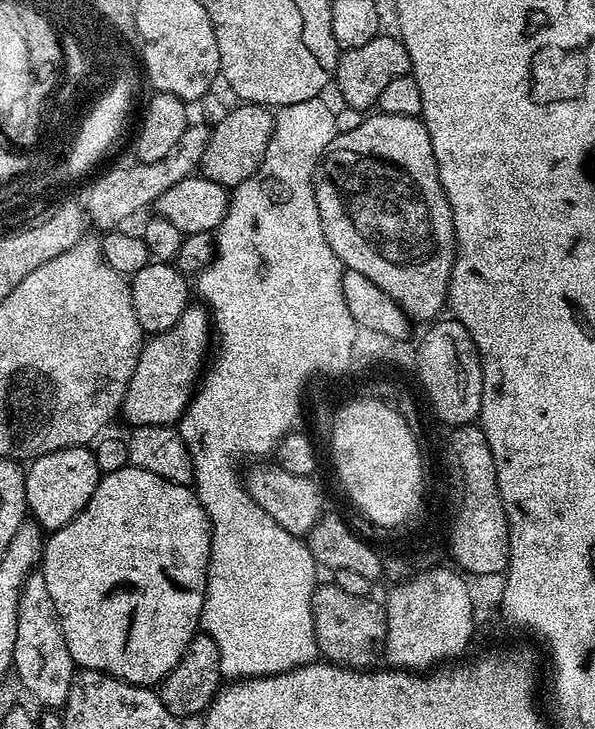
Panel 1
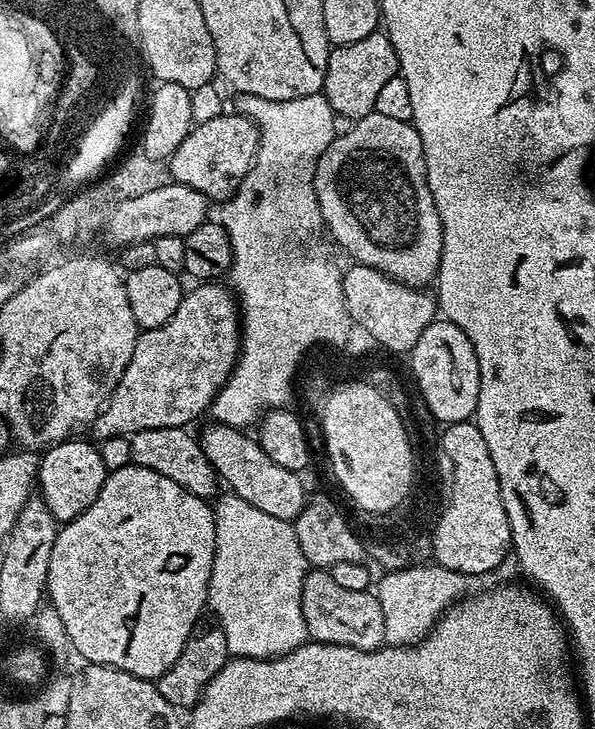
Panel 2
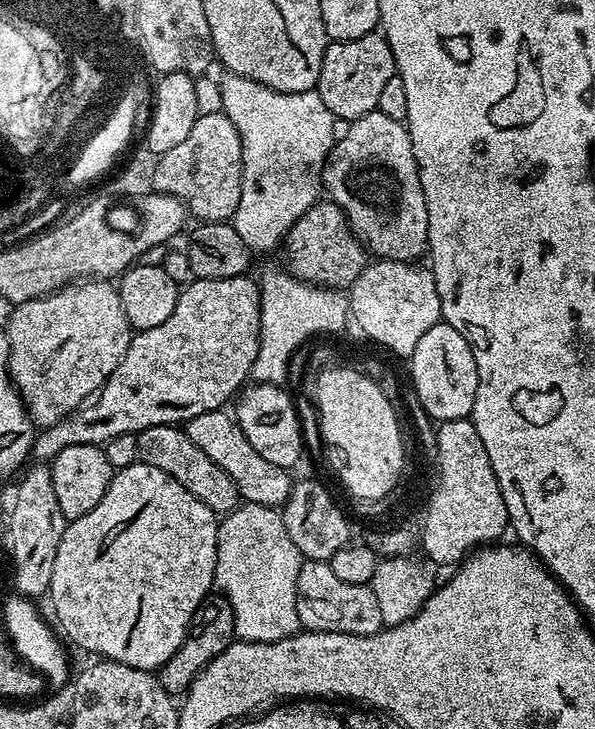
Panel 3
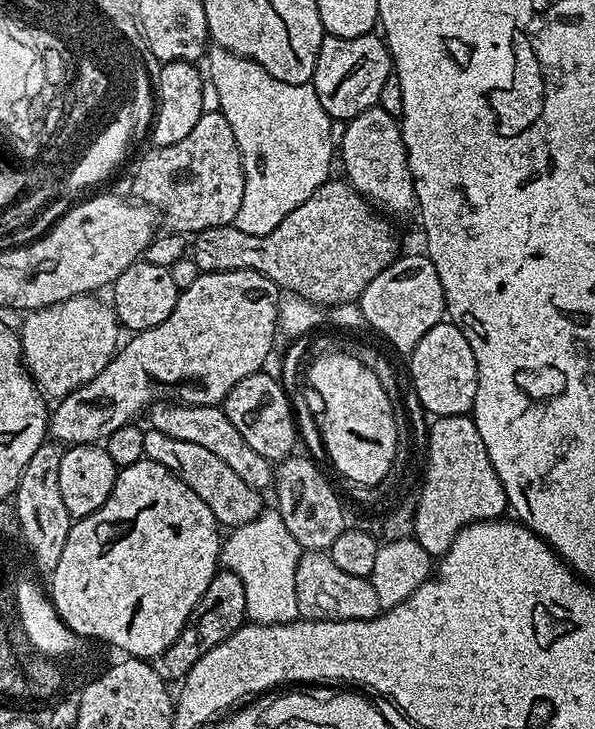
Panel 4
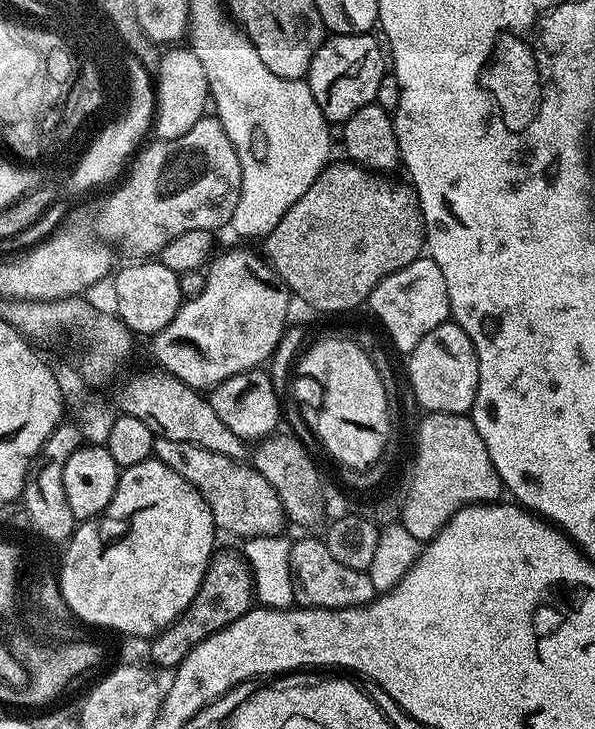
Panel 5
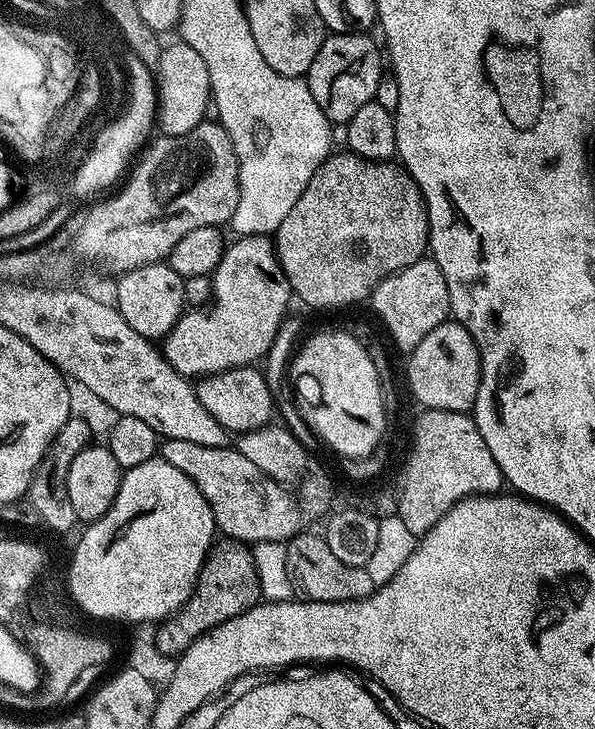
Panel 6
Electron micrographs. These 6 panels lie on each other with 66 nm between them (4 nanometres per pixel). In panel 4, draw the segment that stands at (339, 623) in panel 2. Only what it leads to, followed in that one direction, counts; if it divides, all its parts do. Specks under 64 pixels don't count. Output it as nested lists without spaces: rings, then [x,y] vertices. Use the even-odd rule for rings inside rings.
[[[308,550],[301,555],[298,570],[294,570],[294,590],[300,616],[306,620],[369,620],[382,611],[371,579],[346,574],[334,566],[324,550]]]

